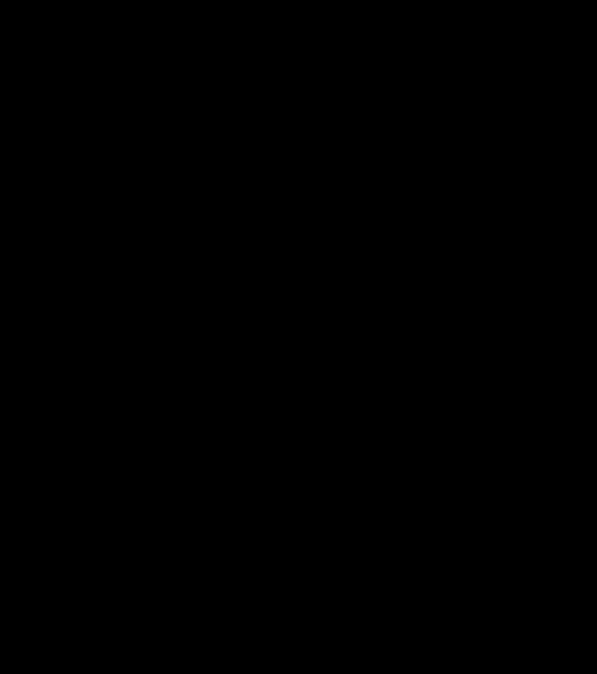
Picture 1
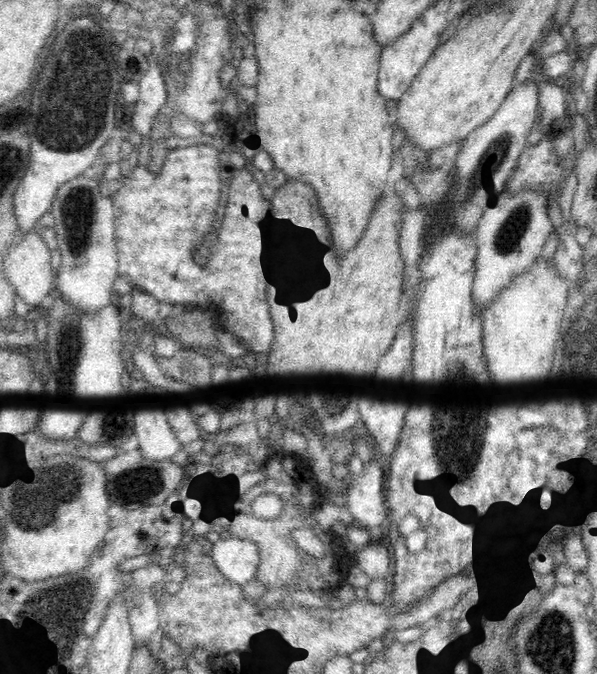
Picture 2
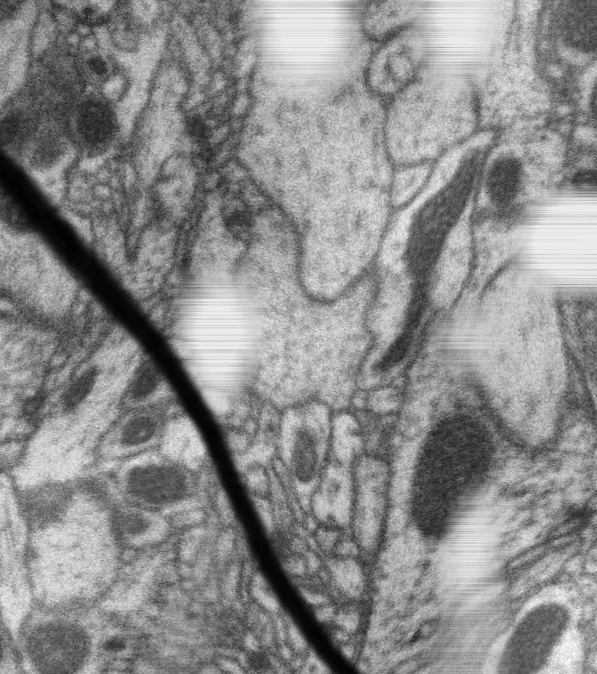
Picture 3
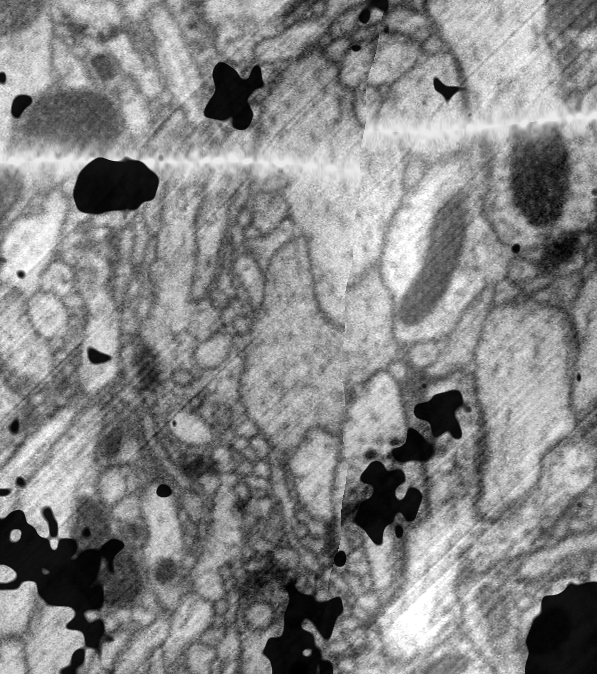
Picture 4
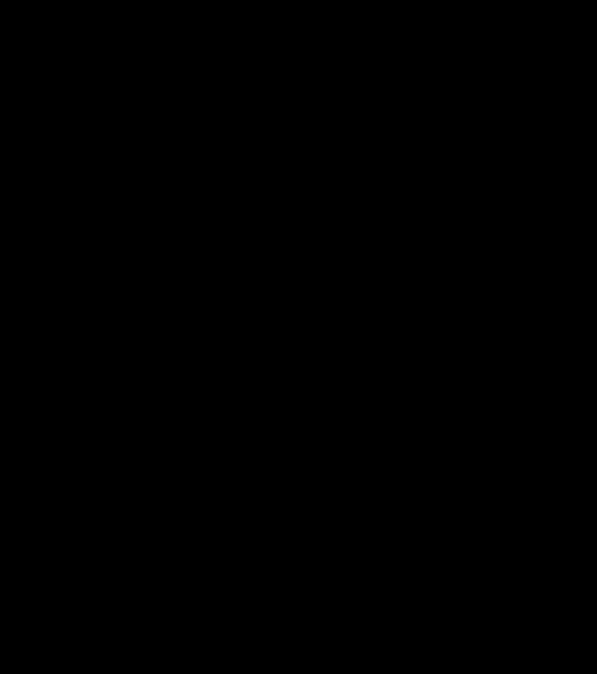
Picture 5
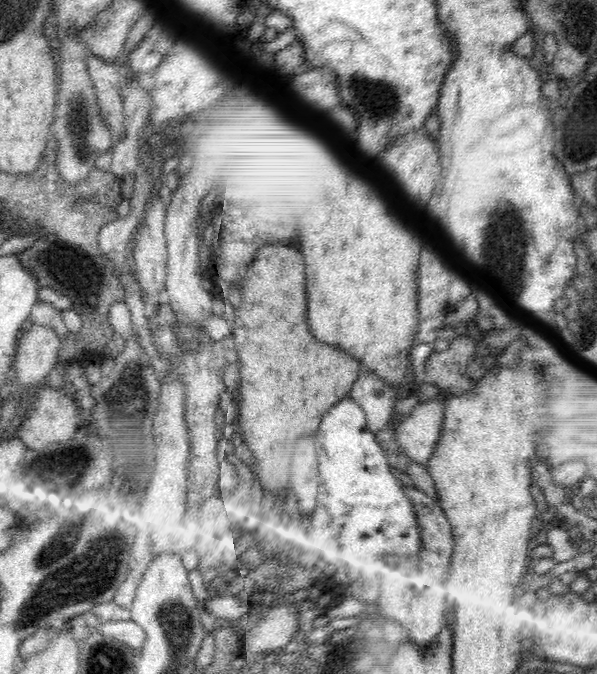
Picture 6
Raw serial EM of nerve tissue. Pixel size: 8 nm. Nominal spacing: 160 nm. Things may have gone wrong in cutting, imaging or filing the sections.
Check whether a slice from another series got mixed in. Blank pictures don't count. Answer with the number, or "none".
none

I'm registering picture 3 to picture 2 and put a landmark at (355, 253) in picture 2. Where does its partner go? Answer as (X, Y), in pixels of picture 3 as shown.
(348, 267)

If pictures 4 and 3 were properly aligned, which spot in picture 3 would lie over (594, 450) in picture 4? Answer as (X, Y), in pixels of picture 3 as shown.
(591, 476)

